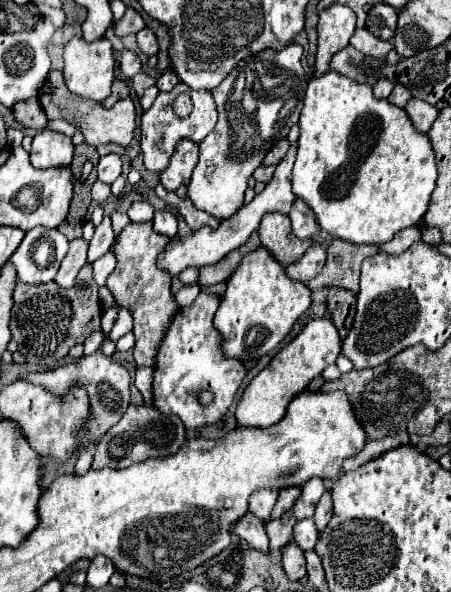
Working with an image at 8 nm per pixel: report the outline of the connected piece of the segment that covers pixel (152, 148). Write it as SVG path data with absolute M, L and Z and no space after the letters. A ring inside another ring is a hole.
M177 84L171 92L159 92L157 100L153 102L153 106L143 114L141 118L141 152L143 152L143 162L145 162L145 168L151 170L151 172L161 172L167 168L169 164L169 158L173 154L173 148L175 144L181 140L181 138L189 138L193 142L201 142L217 124L217 110L215 110L215 104L213 104L213 98L207 90L193 90L189 88L187 84ZM181 94L189 94L191 100L193 100L193 112L187 116L187 118L179 118L177 114L173 114L173 100Z

